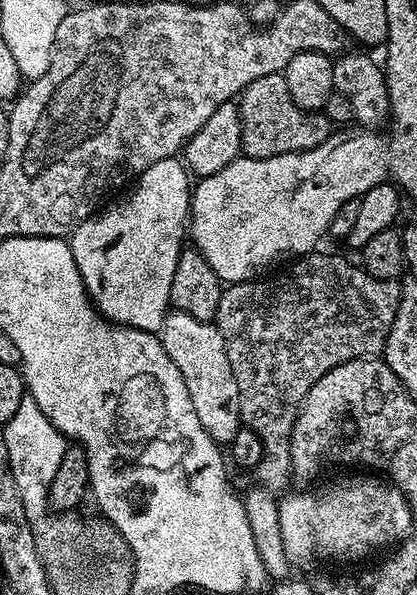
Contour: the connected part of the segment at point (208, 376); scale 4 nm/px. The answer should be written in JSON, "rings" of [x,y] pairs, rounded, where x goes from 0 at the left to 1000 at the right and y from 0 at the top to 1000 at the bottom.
{"rings":[[[408,521],[388,543],[384,570],[403,602],[422,608],[422,622],[432,622],[441,649],[451,649],[451,669],[460,669],[460,689],[470,689],[480,716],[489,716],[489,723],[513,738],[516,746],[549,748],[552,739],[566,736],[583,711],[585,681],[571,669],[566,635],[556,629],[542,576],[520,543],[472,538],[460,534],[460,528]]]}

